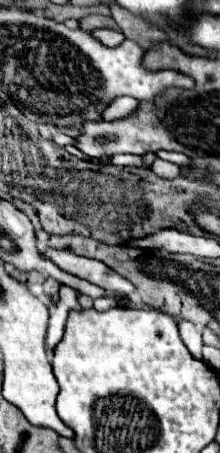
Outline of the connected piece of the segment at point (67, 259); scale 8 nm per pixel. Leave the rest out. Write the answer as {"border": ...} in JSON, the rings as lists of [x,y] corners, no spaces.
{"border":[[[45,250],[45,256],[49,256],[61,270],[75,274],[83,280],[89,280],[91,284],[101,286],[107,292],[117,292],[123,296],[133,296],[137,292],[137,288],[133,288],[133,284],[129,284],[129,280],[125,280],[121,274],[113,272],[109,266],[101,264],[99,260],[93,258],[83,258],[83,256],[75,256],[69,250]]]}

